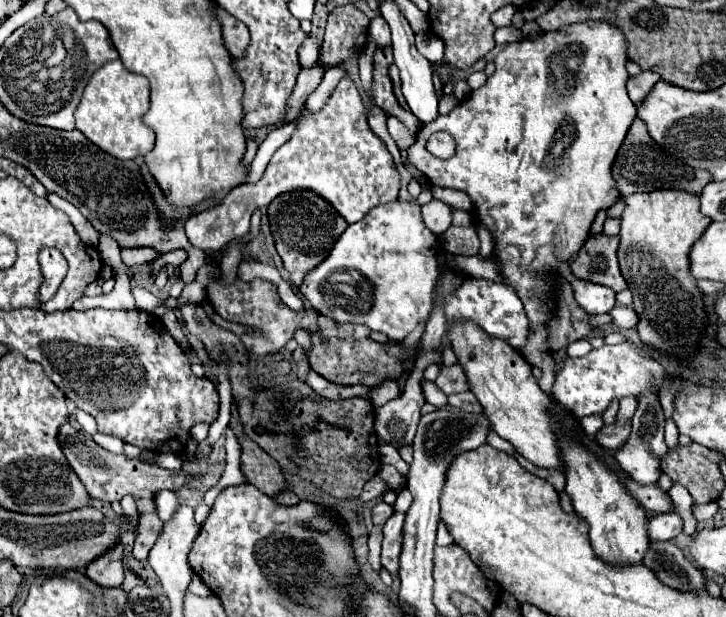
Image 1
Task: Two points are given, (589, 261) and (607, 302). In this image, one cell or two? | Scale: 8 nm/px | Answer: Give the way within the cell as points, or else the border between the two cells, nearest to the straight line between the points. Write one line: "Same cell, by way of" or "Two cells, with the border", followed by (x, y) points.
Two cells, with the border (569, 262), (571, 272), (573, 272), (575, 278), (607, 286), (617, 293)

